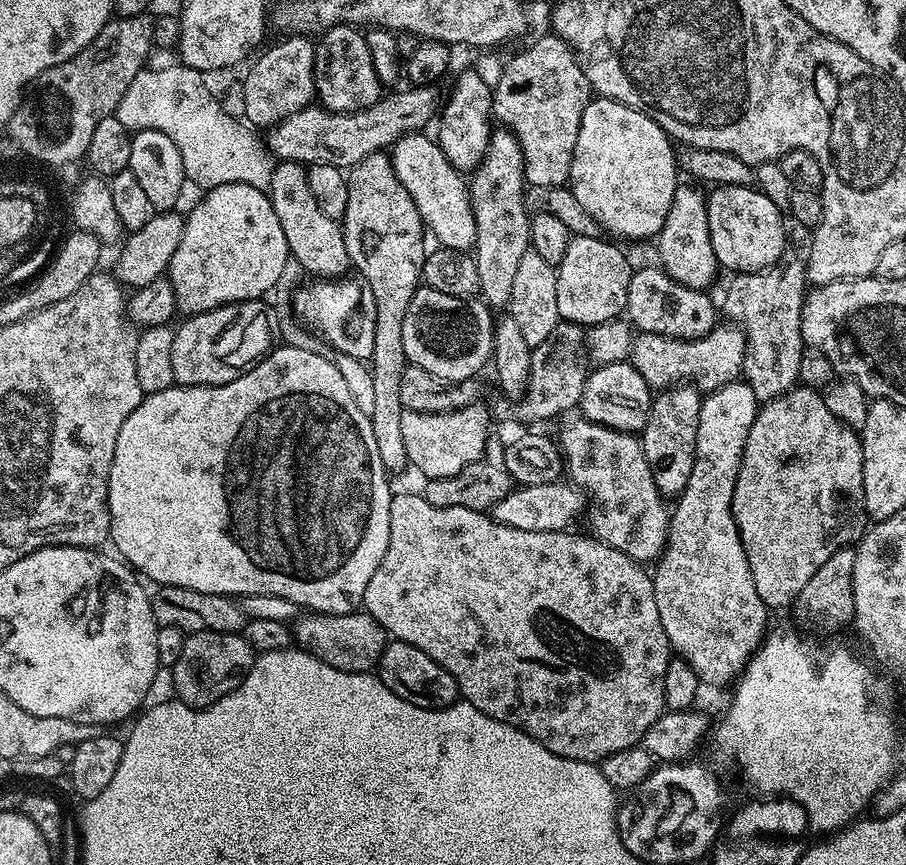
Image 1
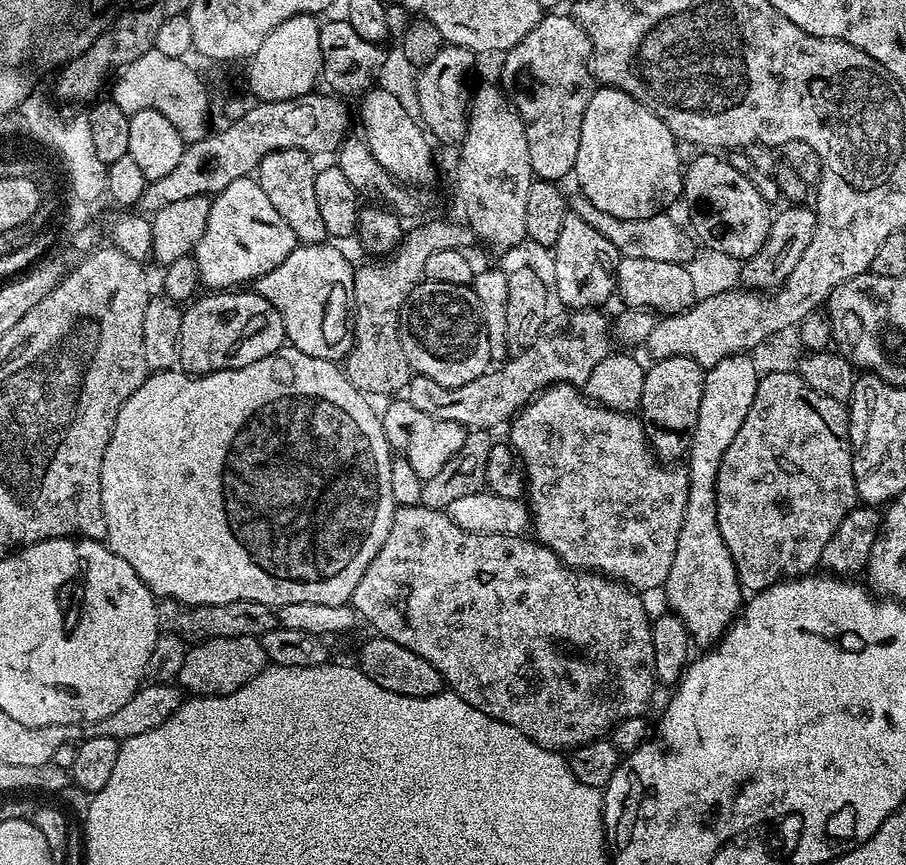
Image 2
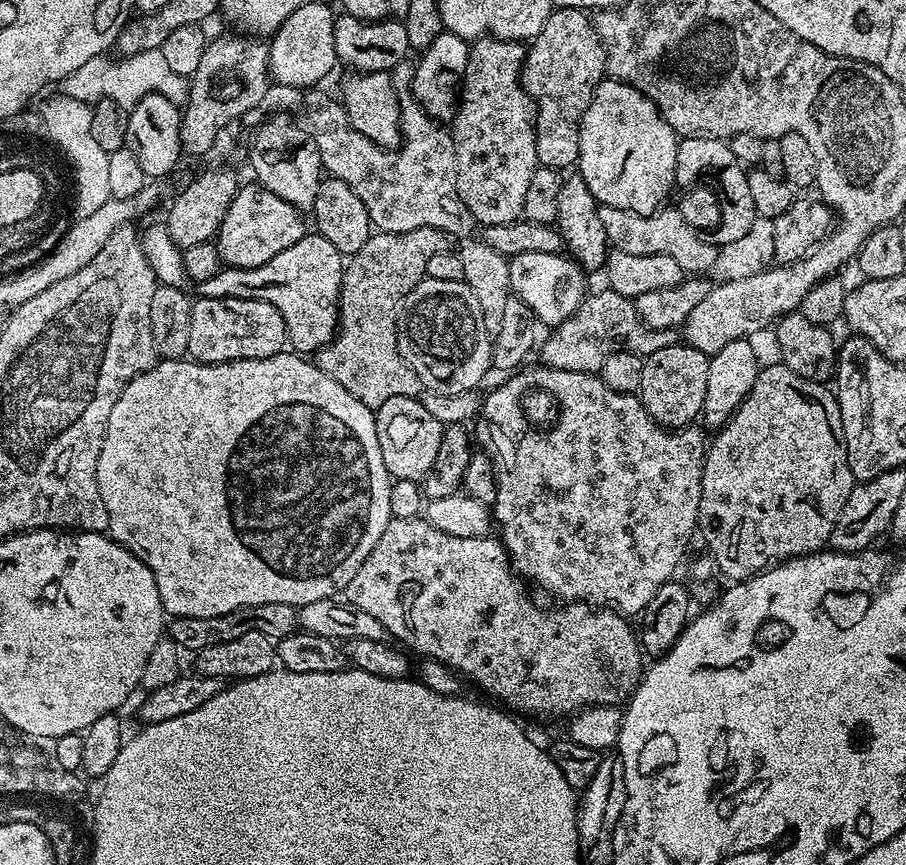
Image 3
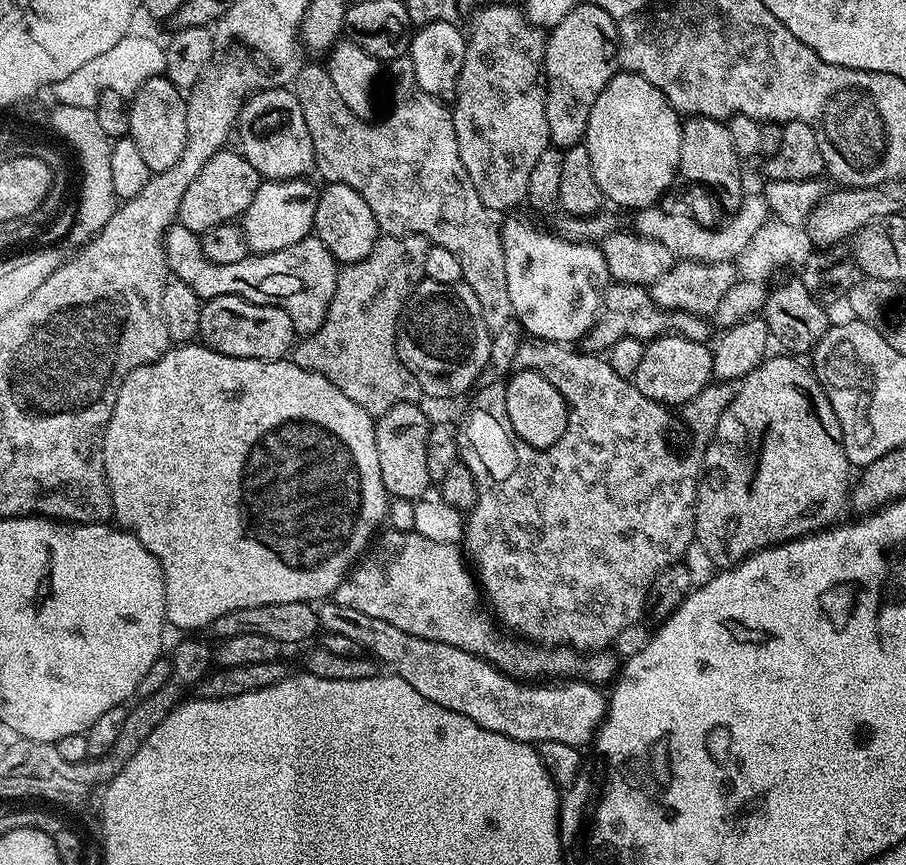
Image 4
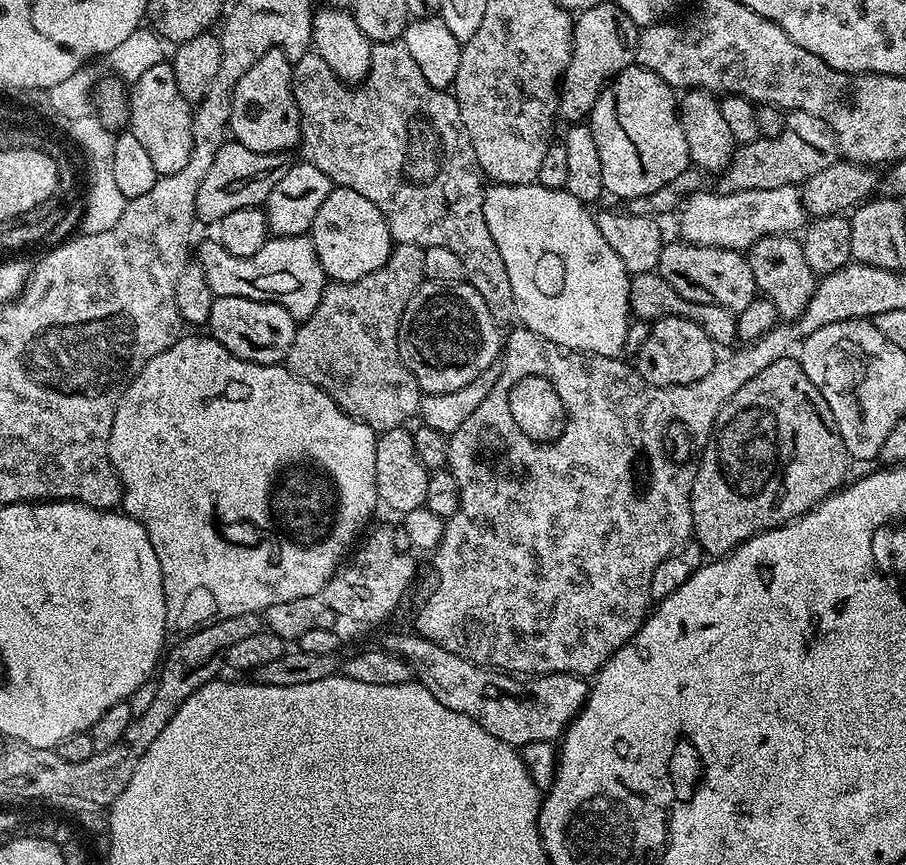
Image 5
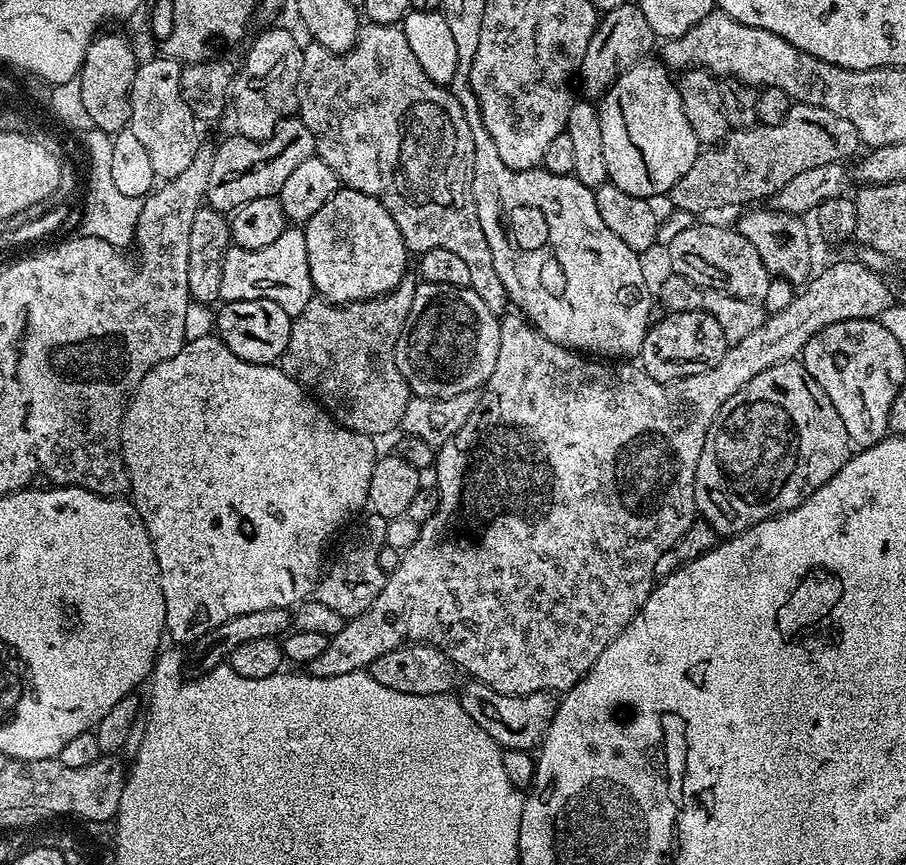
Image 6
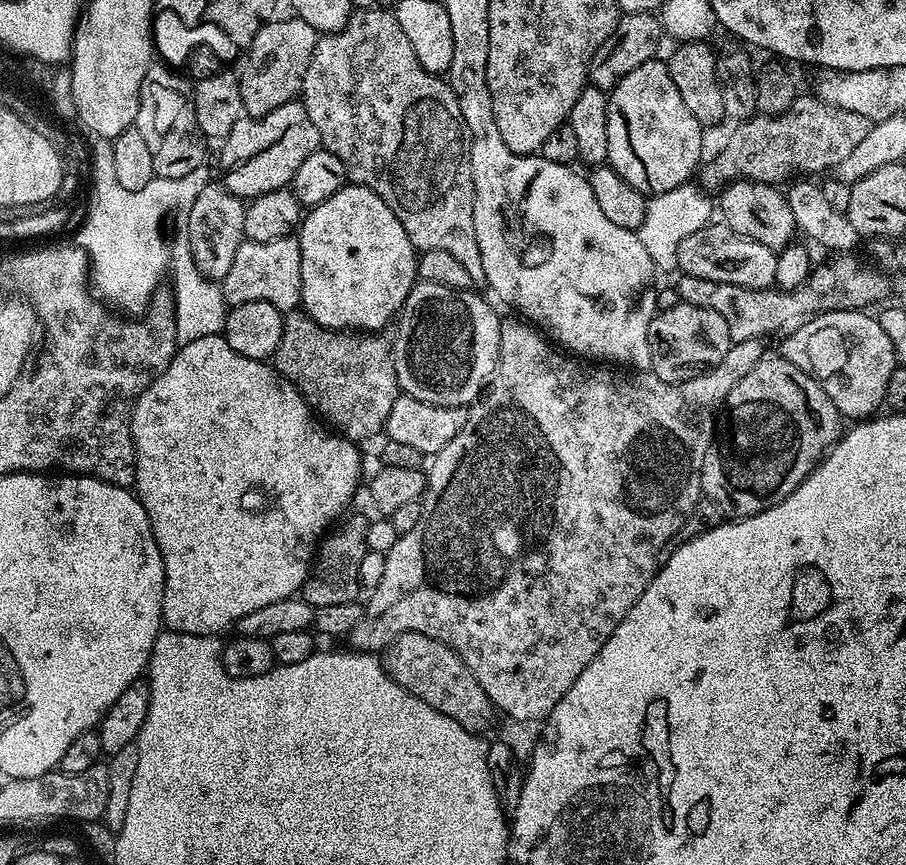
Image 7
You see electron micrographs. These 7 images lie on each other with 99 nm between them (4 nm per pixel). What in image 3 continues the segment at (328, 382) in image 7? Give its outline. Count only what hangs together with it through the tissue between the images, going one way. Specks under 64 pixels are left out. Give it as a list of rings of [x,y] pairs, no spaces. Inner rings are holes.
[[[419,228],[405,232],[376,230],[369,236],[362,250],[347,257],[340,287],[340,319],[336,337],[325,348],[315,353],[314,362],[322,371],[330,374],[330,378],[334,378],[334,382],[338,382],[342,390],[350,390],[350,394],[354,394],[354,398],[358,398],[358,402],[362,402],[366,407],[375,410],[389,398],[421,395],[422,385],[418,374],[414,374],[414,370],[405,362],[398,350],[396,326],[400,323],[405,298],[426,277],[426,266],[430,262],[430,257],[439,252],[447,252],[449,248],[450,237],[442,230],[433,228]]]

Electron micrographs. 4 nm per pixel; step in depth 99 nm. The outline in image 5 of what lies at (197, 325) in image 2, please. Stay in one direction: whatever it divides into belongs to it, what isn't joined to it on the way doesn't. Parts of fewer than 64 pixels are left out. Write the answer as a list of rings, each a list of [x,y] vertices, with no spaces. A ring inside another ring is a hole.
[[[217,296],[210,306],[206,325],[212,339],[239,360],[255,364],[280,364],[287,357],[290,342],[294,342],[298,322],[282,306],[245,296]]]

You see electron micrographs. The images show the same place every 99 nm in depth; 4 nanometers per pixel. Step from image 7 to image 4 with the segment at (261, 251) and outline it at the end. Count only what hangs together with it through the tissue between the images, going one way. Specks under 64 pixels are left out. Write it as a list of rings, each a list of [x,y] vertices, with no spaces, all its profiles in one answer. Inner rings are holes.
[[[177,222],[168,227],[168,233],[164,236],[164,253],[169,273],[175,279],[190,286],[194,294],[200,296],[202,301],[213,300],[219,296],[241,296],[242,299],[249,300],[252,304],[273,304],[286,310],[286,314],[290,314],[292,331],[300,338],[314,334],[318,326],[322,326],[326,318],[326,310],[334,298],[338,262],[315,234],[310,234],[302,242],[294,242],[294,246],[286,246],[286,250],[250,254],[242,262],[230,262],[222,266],[218,262],[210,262],[210,258],[202,254],[200,237],[197,233],[186,230],[186,226]]]

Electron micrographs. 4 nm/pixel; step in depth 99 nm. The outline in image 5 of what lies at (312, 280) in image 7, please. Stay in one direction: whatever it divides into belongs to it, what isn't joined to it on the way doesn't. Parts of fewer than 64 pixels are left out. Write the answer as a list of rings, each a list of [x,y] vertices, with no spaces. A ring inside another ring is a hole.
[[[339,186],[333,187],[326,202],[318,206],[310,239],[325,277],[337,284],[358,282],[358,278],[374,274],[374,270],[378,270],[388,261],[394,247],[390,226],[386,226],[382,210],[378,210],[378,206],[370,202],[370,198],[362,198],[358,190]]]

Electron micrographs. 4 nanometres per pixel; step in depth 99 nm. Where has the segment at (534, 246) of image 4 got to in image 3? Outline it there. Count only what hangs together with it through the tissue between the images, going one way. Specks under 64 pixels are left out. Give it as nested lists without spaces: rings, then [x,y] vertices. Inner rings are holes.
[[[518,254],[508,261],[512,295],[518,297],[536,316],[541,325],[555,326],[562,323],[578,306],[586,295],[584,276],[579,264],[567,255],[554,254]]]

